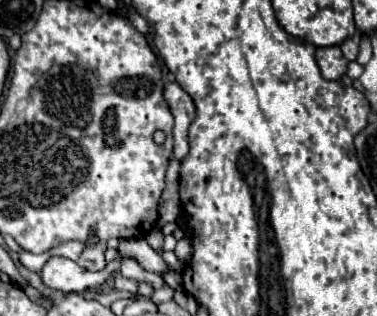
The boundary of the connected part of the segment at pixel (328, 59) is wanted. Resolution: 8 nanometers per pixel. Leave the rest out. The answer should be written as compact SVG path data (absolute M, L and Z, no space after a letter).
M318 47L316 61L324 79L340 79L346 73L348 61L344 59L340 47Z

